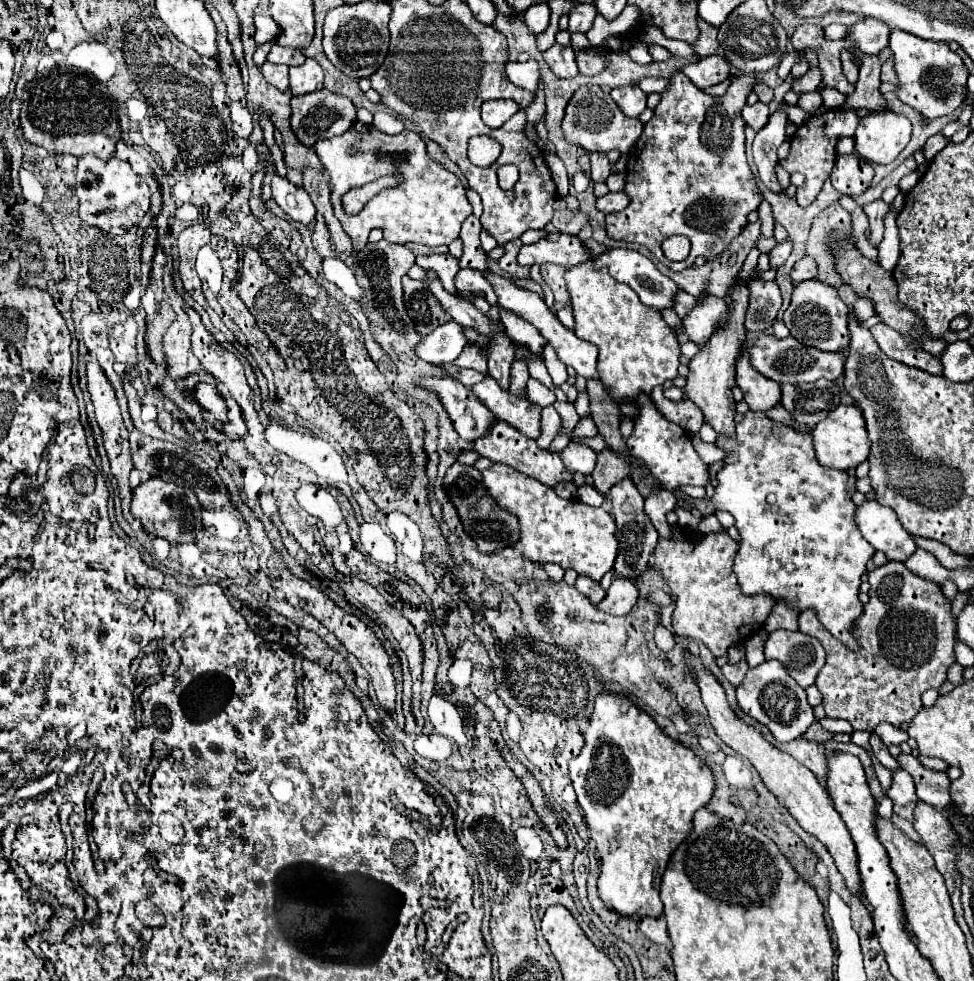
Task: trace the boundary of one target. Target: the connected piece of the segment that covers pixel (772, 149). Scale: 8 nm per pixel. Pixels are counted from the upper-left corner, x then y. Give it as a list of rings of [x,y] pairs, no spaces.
[[[779,109],[771,115],[771,119],[767,121],[767,127],[759,129],[753,141],[753,157],[759,169],[759,179],[763,181],[763,185],[773,191],[773,193],[781,193],[781,185],[775,177],[775,165],[777,165],[777,147],[785,141],[785,127],[787,127],[787,111]]]

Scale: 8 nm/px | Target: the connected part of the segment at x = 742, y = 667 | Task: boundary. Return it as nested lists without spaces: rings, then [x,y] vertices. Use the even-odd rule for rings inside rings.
[[[743,659],[743,661],[739,661],[739,663],[735,663],[735,665],[733,665],[733,663],[727,663],[727,665],[723,665],[723,667],[721,667],[723,675],[727,677],[727,681],[729,681],[731,685],[735,685],[735,687],[737,687],[737,685],[739,685],[739,681],[745,677],[747,669],[749,669],[749,667],[747,667],[747,661],[745,661],[745,659]]]

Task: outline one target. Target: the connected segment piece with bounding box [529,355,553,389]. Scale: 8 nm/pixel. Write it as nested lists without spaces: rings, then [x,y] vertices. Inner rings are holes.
[[[537,355],[529,357],[529,373],[531,373],[531,377],[539,379],[543,385],[547,385],[549,389],[553,389],[553,381],[551,381],[551,377],[547,373],[547,367],[545,367],[545,363],[543,363],[541,357],[537,357]]]

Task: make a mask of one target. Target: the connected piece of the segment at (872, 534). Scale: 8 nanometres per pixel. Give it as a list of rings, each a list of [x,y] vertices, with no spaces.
[[[865,495],[865,501],[857,505],[855,523],[861,535],[877,549],[893,561],[905,561],[911,553],[915,553],[915,543],[911,535],[903,529],[897,515],[879,503],[875,497]]]

